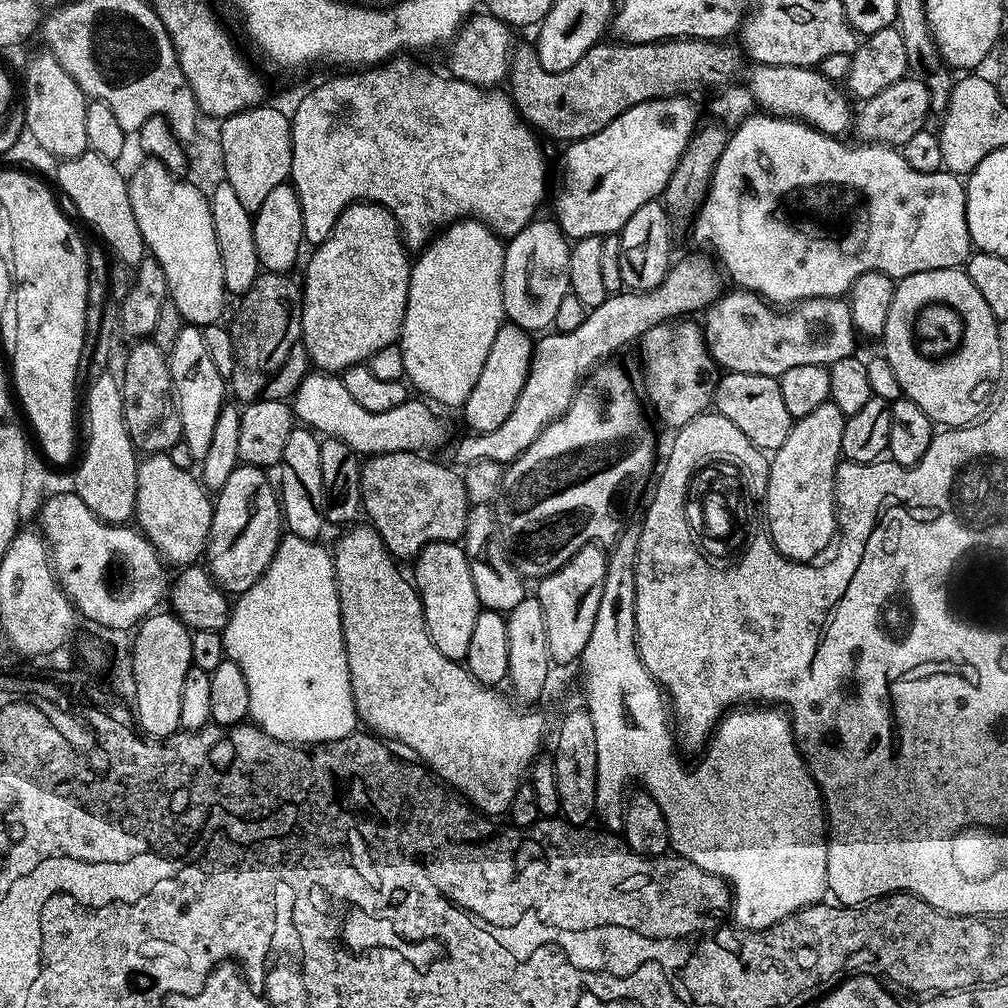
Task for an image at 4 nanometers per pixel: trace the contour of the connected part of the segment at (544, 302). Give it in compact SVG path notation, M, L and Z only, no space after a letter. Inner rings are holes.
M553 219L533 220L504 249L502 302L505 317L529 334L540 334L556 322L558 305L570 295L570 241Z

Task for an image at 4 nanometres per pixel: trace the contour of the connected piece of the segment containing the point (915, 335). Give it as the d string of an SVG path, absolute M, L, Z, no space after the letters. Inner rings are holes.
M963 267L926 270L903 277L897 283L894 302L890 302L890 314L886 314L882 354L894 369L900 391L907 399L922 406L924 413L937 425L962 428L979 421L985 415L988 395L992 387L994 392L1001 383L1004 348L1000 345L1000 328L994 314L990 314L990 306L986 306L982 294L978 294L974 282L970 282Z

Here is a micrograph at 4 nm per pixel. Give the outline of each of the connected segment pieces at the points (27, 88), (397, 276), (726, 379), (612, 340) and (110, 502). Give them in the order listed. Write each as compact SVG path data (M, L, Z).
M47 50L36 52L24 68L24 122L27 135L36 139L44 152L60 160L69 160L88 151L86 138L86 110L90 101L84 91L62 70L62 62Z
M357 202L351 204L346 211L340 215L338 222L334 226L332 233L326 238L326 242L315 245L312 257L308 260L308 269L302 275L302 287L304 290L304 305L300 315L300 340L302 347L308 352L308 358L313 369L329 374L340 374L345 369L356 365L363 365L382 346L390 346L397 343L400 339L400 327L406 314L406 298L408 297L408 287L410 286L410 274L412 273L412 264L410 263L409 249L400 234L400 228L396 225L396 220L392 217L387 208L380 204L370 204L367 202Z
M724 372L716 382L714 408L730 418L730 422L734 422L734 426L750 438L752 445L761 450L780 448L794 423L790 410L786 410L786 405L782 403L780 381L775 376Z
M696 255L700 256L677 259L669 267L666 278L662 278L660 285L649 292L623 290L610 294L602 306L591 309L585 315L582 326L569 332L552 330L541 335L532 350L526 386L522 386L522 394L518 394L518 402L514 402L510 418L506 418L506 422L502 422L502 426L493 432L467 434L461 440L453 439L446 448L447 459L456 466L477 464L479 460L492 460L501 466L511 464L527 450L534 438L538 438L538 434L542 434L542 430L546 430L550 422L554 422L571 406L576 389L593 368L612 358L619 348L627 344L635 345L653 326L689 317L719 300L722 295L721 269L711 259L708 261L704 257L707 255Z
M110 373L93 375L87 385L88 397L82 404L88 407L88 445L83 445L76 468L74 490L86 506L107 524L127 525L136 515L135 496L138 490L138 453L132 444L124 421L124 399L120 393L121 381Z

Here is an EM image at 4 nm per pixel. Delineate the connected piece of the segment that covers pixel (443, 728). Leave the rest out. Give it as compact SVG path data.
M365 526L365 528L356 527L349 527L345 531L349 532L337 542L336 548L334 547L332 561L336 567L336 589L340 595L340 617L342 618L342 630L344 631L348 673L352 679L352 697L354 698L354 706L356 707L359 723L369 733L375 734L385 741L393 742L392 740L397 740L398 743L405 744L413 752L411 755L423 767L427 768L433 777L439 778L449 789L455 790L461 797L467 798L477 812L489 818L500 818L503 812L505 815L511 809L516 792L525 783L534 761L541 755L540 743L544 740L544 716L540 712L523 712L520 709L523 707L519 703L513 702L507 695L504 697L500 690L497 690L495 687L479 684L468 673L467 667L461 661L446 658L446 654L442 654L442 650L438 650L438 646L434 646L434 642L428 637L428 627L424 621L424 611L420 605L420 594L414 587L413 581L409 577L407 580L400 573L401 565L396 557L388 553L382 538L377 534L375 528L371 526Z

